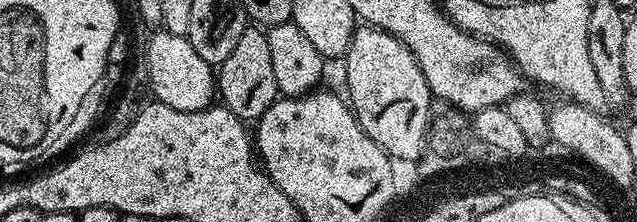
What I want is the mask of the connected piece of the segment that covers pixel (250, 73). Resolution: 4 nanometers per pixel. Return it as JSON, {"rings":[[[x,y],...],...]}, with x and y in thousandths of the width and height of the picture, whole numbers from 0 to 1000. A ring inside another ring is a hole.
{"rings":[[[386,117],[381,167],[363,221],[363,257],[344,293],[339,324],[341,410],[345,459],[380,545],[402,545],[438,437],[432,311],[425,297],[425,203],[419,203],[419,153],[408,117]]]}

